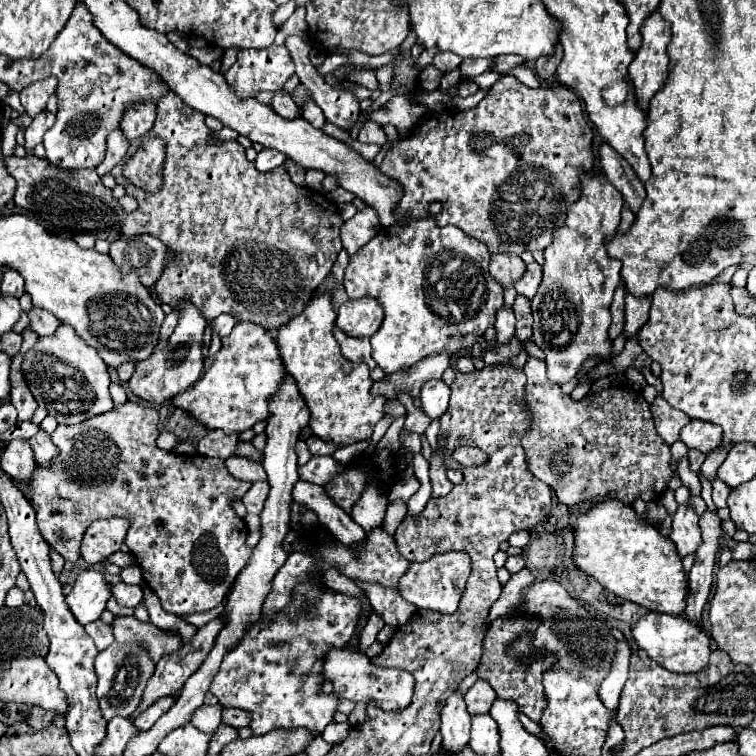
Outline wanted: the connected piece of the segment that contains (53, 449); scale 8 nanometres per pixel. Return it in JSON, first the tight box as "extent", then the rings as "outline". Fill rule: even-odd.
{"extent":[29,430,59,466],"outline":[[[39,430],[39,432],[29,440],[29,443],[33,450],[37,466],[47,466],[47,464],[53,462],[53,458],[57,458],[57,454],[59,454],[57,446],[51,442],[51,438],[49,438],[43,430]]]}

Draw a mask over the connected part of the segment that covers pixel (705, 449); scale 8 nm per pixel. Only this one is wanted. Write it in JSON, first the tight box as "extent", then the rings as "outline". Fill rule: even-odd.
{"extent":[681,420,721,454],"outline":[[[691,420],[683,430],[681,430],[681,440],[689,446],[695,448],[703,454],[709,454],[721,444],[721,428],[713,426],[703,420]]]}

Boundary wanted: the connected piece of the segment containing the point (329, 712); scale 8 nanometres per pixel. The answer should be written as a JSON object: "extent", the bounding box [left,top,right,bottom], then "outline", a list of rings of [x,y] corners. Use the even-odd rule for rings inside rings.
{"extent":[209,583,361,736],"outline":[[[309,583],[298,584],[293,590],[294,601],[277,618],[259,618],[247,626],[241,642],[231,648],[213,678],[209,692],[217,696],[221,706],[239,708],[251,714],[249,728],[253,736],[263,736],[269,730],[305,728],[313,736],[323,734],[325,726],[333,722],[337,712],[337,694],[323,694],[323,674],[319,666],[299,666],[303,652],[309,648],[323,648],[323,658],[331,648],[345,648],[355,632],[361,604],[355,596],[345,596],[333,590]],[[301,609],[306,613],[301,614]]]}

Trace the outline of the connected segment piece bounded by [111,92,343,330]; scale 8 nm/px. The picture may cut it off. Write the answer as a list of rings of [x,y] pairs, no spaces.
[[[165,94],[157,106],[159,112],[151,134],[163,138],[167,148],[163,188],[157,194],[147,194],[123,178],[121,162],[111,170],[117,184],[139,202],[139,208],[131,212],[121,226],[123,238],[151,234],[173,252],[173,260],[155,284],[161,302],[173,310],[177,310],[181,298],[185,298],[193,302],[207,320],[219,314],[233,314],[237,322],[253,322],[267,330],[283,326],[303,312],[313,292],[331,272],[337,254],[343,250],[339,240],[339,228],[343,224],[337,204],[317,190],[311,192],[295,186],[285,168],[259,172],[255,164],[245,158],[245,148],[237,140],[211,138],[205,116],[187,106],[177,94]]]

